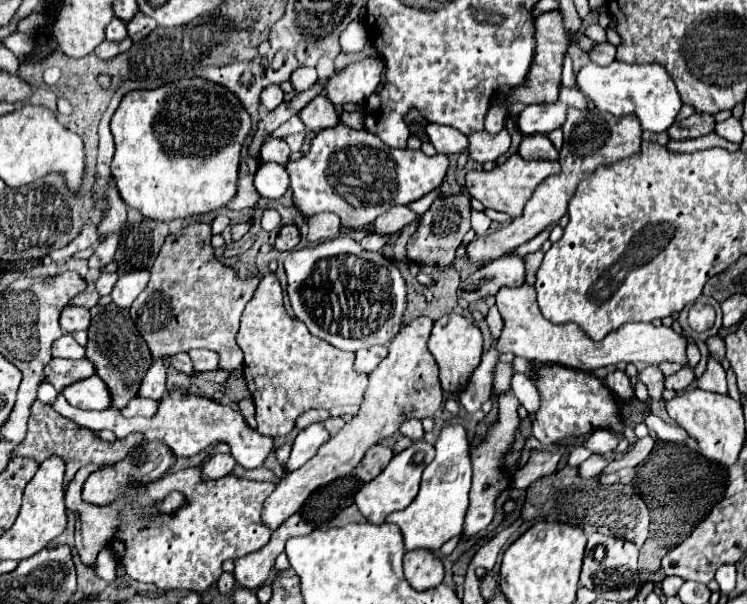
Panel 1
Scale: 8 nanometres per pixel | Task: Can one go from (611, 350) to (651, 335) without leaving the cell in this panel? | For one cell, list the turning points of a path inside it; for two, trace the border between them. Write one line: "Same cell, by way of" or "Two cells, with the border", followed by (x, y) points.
Same cell, by way of (632, 347)

